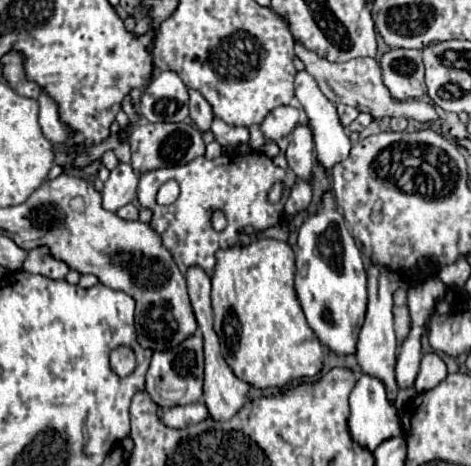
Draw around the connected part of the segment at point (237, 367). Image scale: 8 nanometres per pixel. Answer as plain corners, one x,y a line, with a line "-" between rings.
256,238
248,246
230,246
230,248
218,250
216,252
216,266
214,266
214,272
212,272
212,294
210,294
210,298
212,298
212,310
214,310
214,332
220,338
222,356
238,378
246,380
248,384
252,384
256,388
282,388
282,386
286,386
294,380
310,378
310,376
316,376
320,372
322,356
324,356
322,344
316,338
316,334
312,334
312,328
308,326
304,312
302,312
302,306
298,302
298,296
296,296
296,290
294,290
294,252
286,242
272,240
272,238

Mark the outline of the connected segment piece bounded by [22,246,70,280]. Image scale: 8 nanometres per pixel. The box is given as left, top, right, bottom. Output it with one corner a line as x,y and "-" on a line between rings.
38,246
34,250
28,252
24,264
22,264
24,270
28,272
34,272
34,274
42,274
42,276
50,276
54,280
60,280
68,274
68,264
54,258
46,246

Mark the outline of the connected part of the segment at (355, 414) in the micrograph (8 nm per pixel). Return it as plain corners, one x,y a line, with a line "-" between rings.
362,374
356,380
356,386
350,392
350,418
348,418
348,428
356,444
362,448
374,450
382,440
388,440
390,436
402,436
400,428
400,418
396,408
386,400
386,390
384,384
378,378

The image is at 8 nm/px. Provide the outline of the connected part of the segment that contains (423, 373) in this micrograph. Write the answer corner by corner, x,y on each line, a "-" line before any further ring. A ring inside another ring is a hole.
424,354
422,356
422,364
420,364
420,372
416,376
416,392
426,392
434,386
438,386
442,380
446,378
446,364
444,360
436,354

